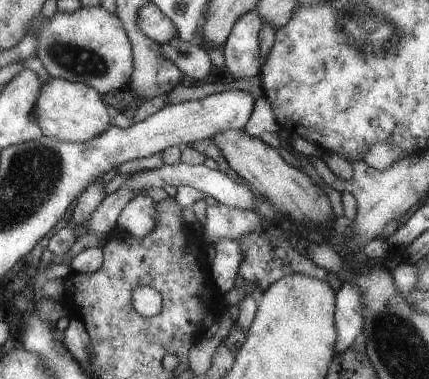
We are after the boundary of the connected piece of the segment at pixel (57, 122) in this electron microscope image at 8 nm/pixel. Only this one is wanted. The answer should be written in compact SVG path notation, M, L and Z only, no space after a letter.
M51 77L49 82L43 82L33 114L45 137L68 143L84 143L97 138L111 126L109 120L112 119L100 92L85 83L61 77Z

